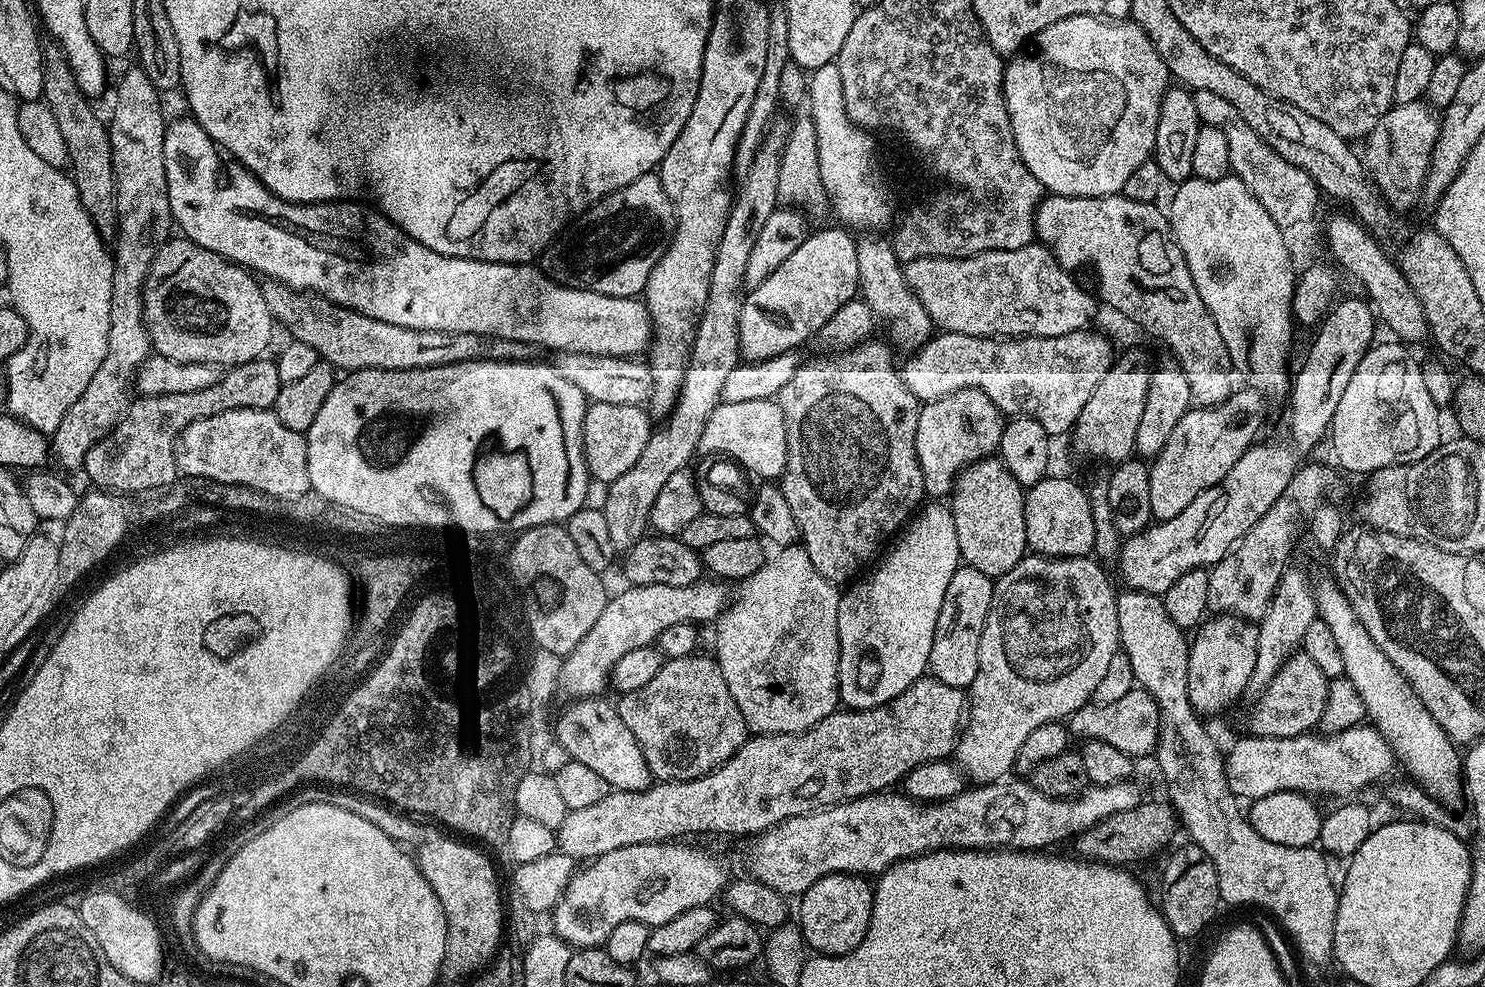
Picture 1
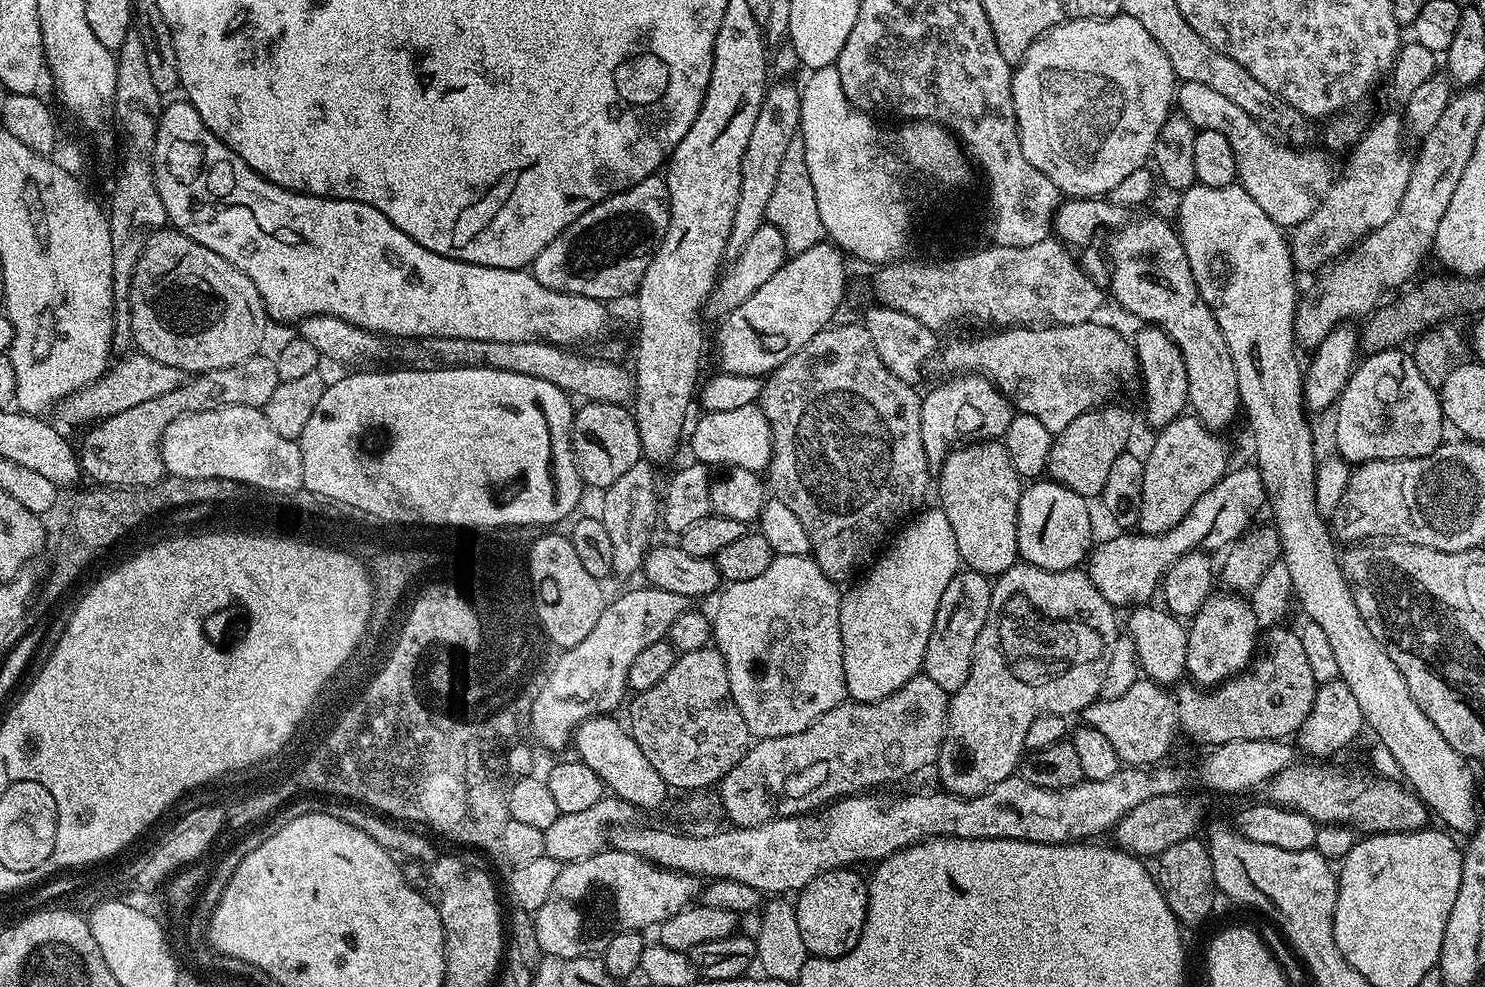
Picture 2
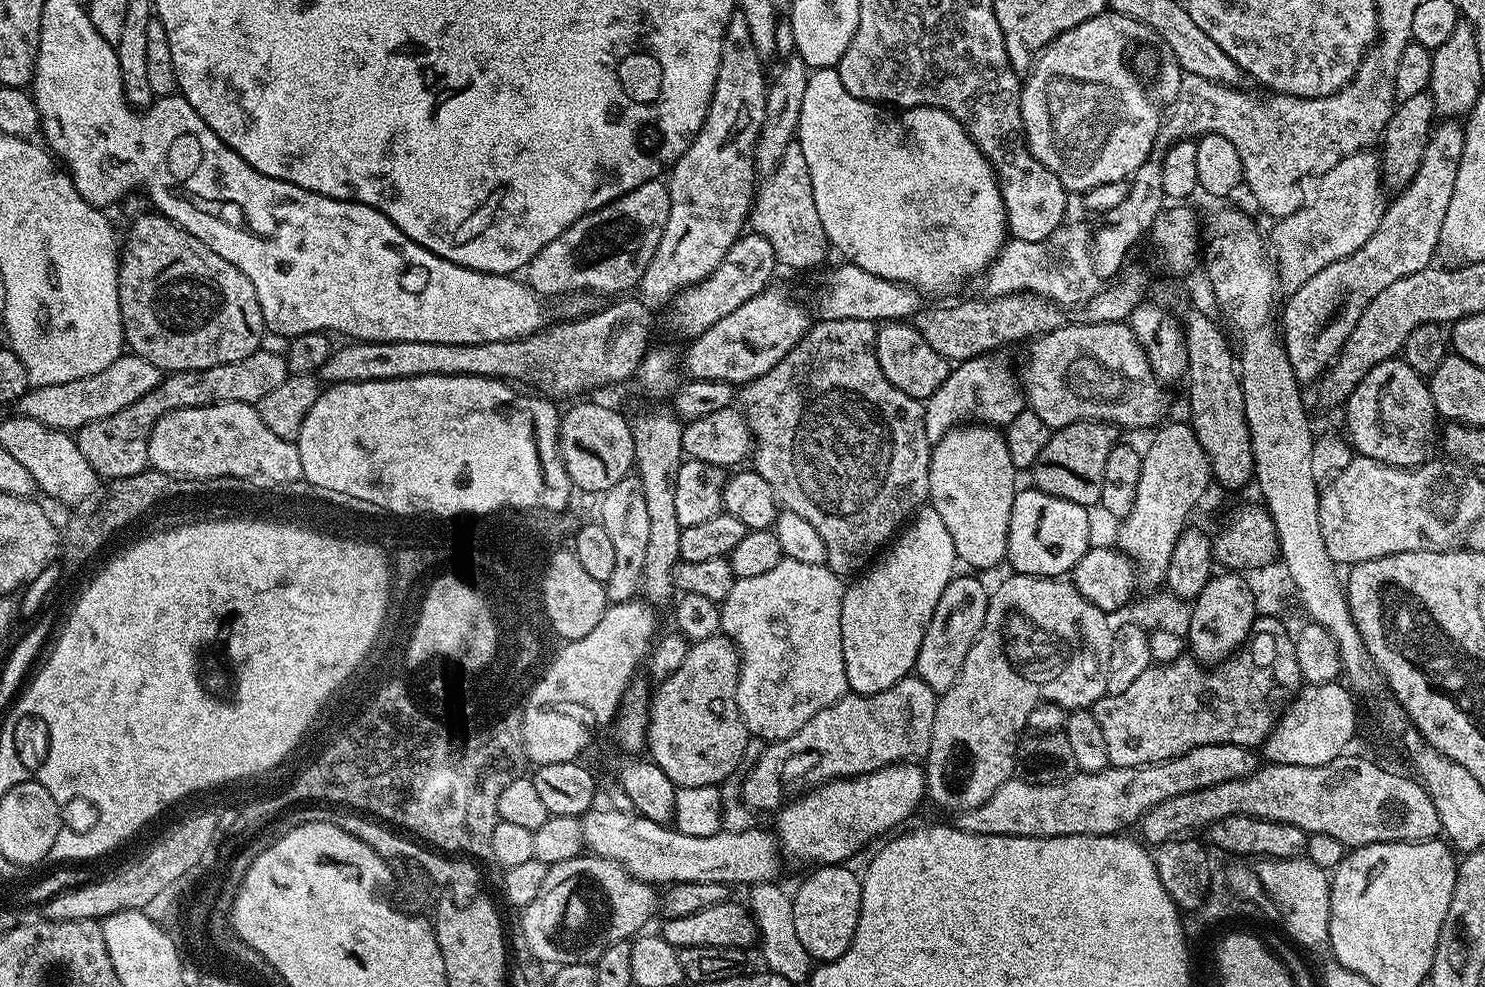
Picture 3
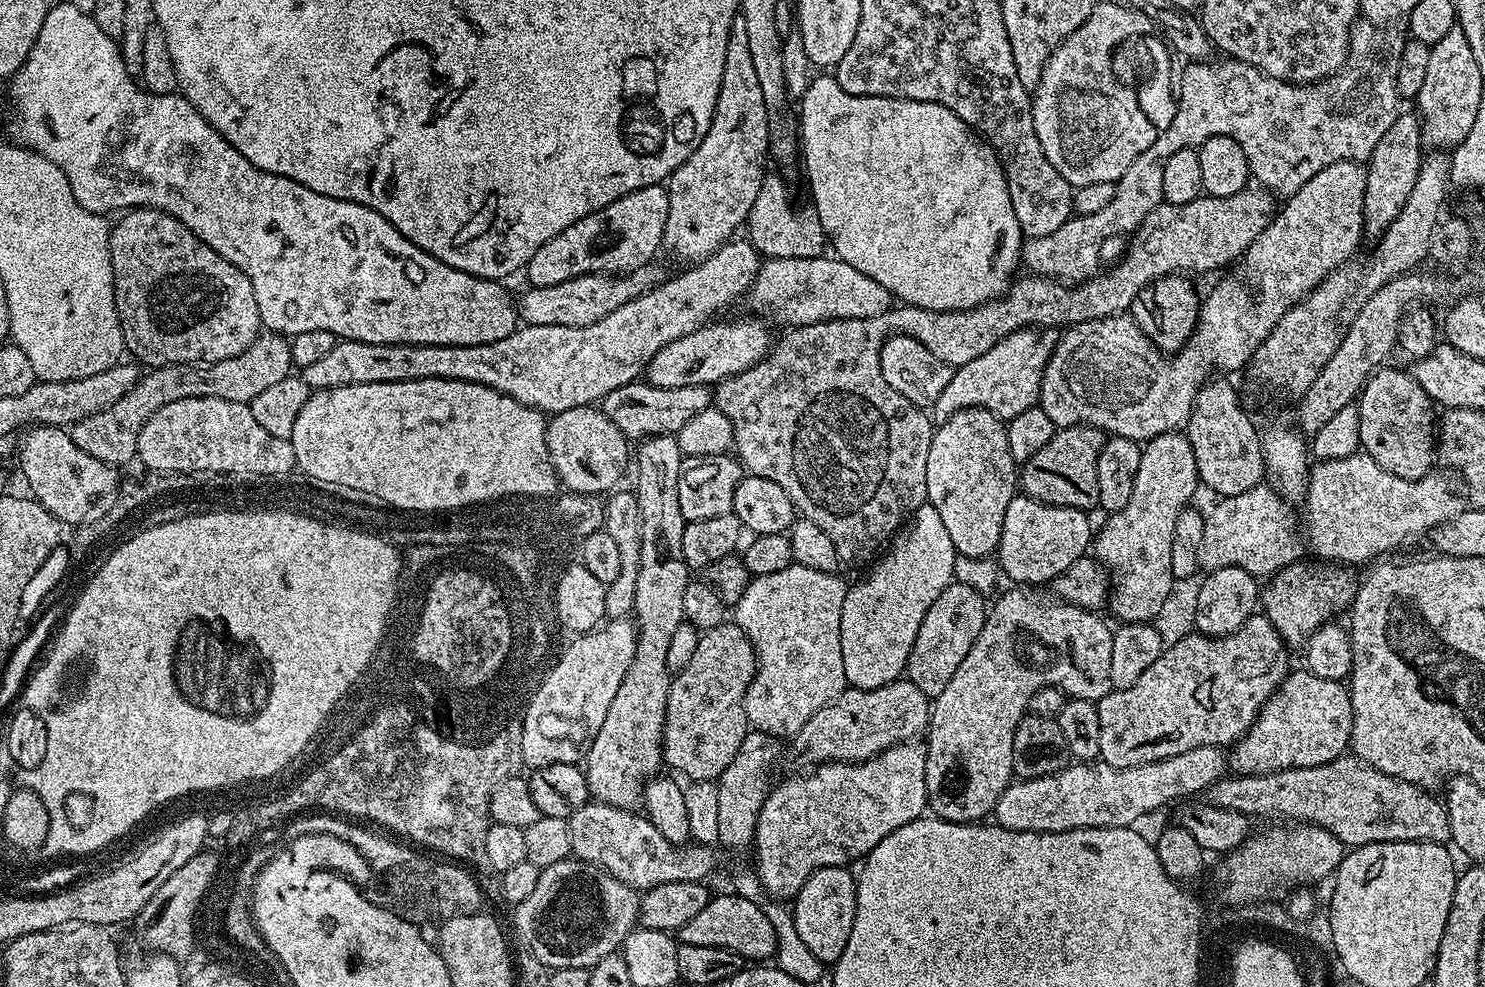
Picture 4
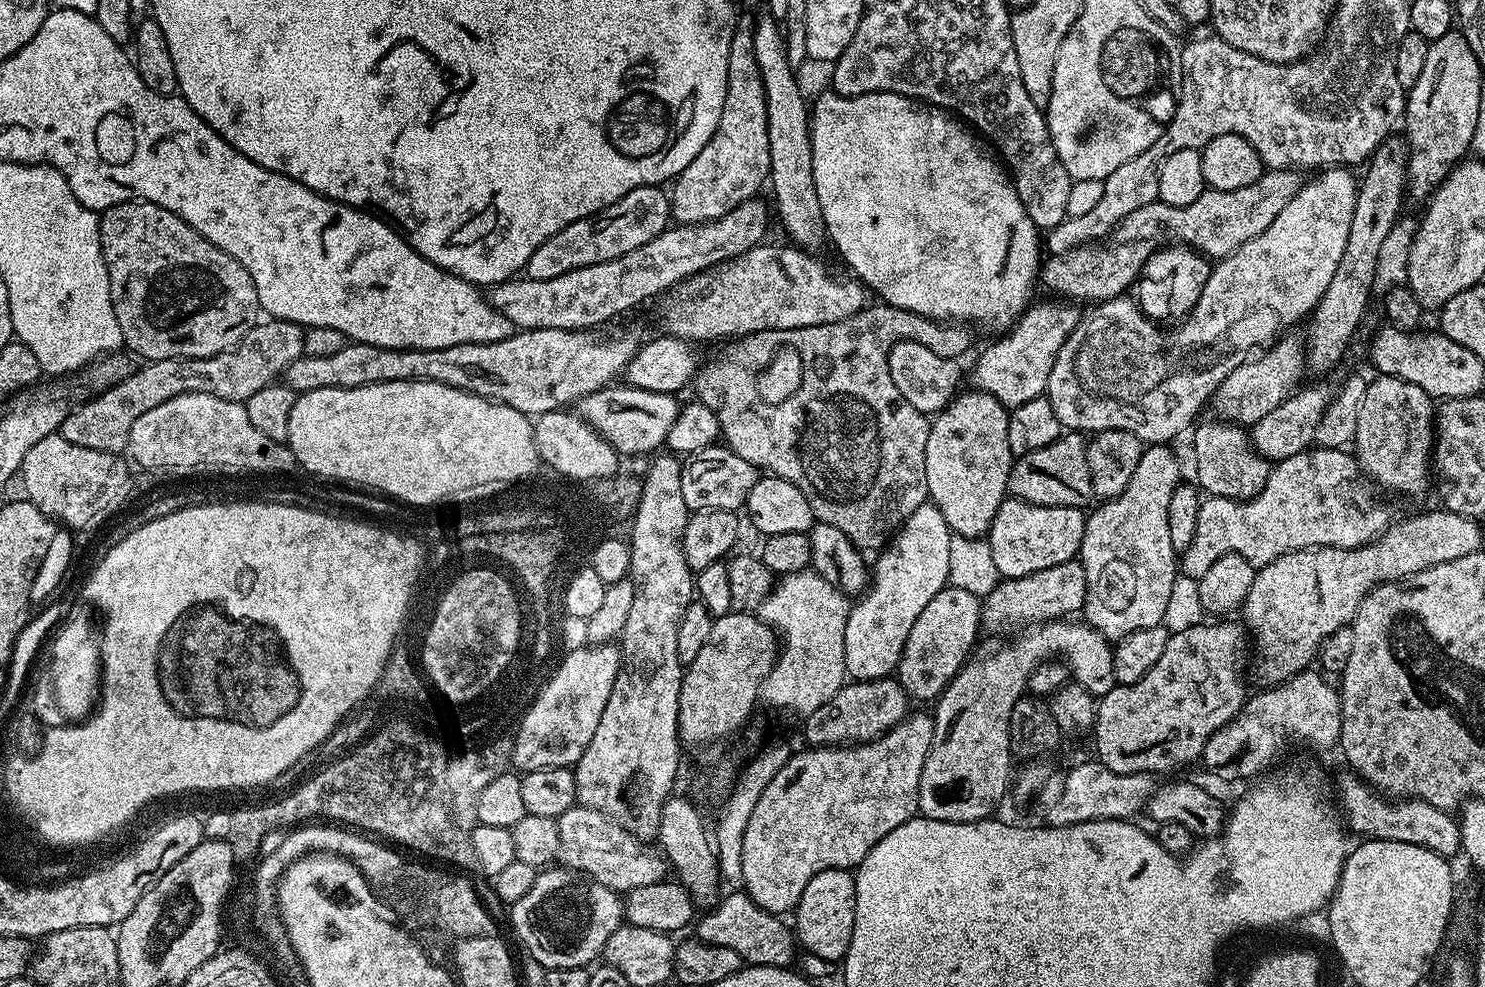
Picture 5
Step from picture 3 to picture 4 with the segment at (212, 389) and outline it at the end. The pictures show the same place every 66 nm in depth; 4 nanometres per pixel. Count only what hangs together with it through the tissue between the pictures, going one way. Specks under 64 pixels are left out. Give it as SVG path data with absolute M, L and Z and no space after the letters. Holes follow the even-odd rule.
M265 331L257 336L256 341L242 354L234 358L219 360L213 364L167 364L161 368L149 367L136 381L136 385L118 402L109 408L98 410L70 425L70 435L78 450L86 450L90 458L98 458L98 462L106 462L113 466L128 464L137 459L136 447L138 434L142 434L142 426L162 406L170 406L170 402L178 402L178 398L202 398L213 396L226 402L238 402L251 405L258 394L263 394L270 386L282 382L292 371L291 343L285 337Z

